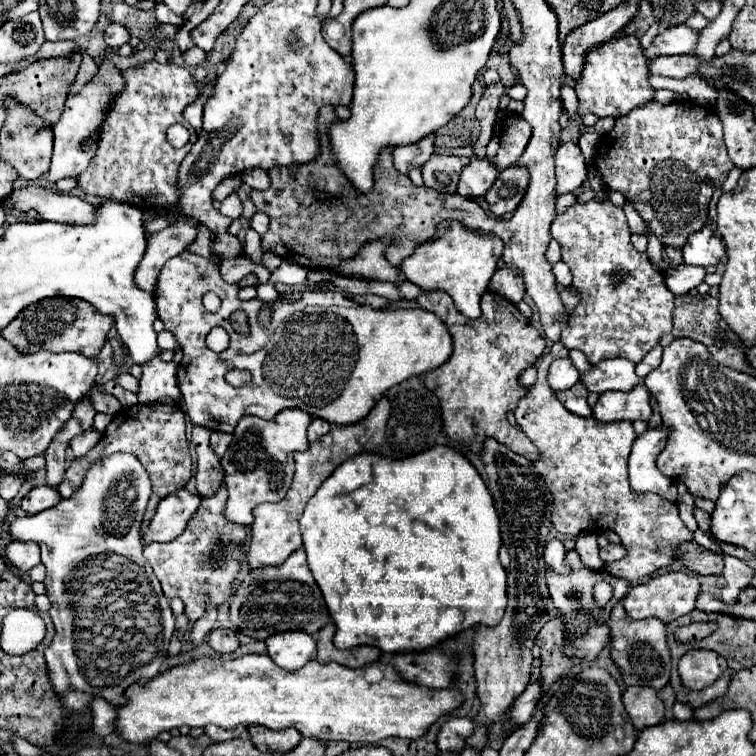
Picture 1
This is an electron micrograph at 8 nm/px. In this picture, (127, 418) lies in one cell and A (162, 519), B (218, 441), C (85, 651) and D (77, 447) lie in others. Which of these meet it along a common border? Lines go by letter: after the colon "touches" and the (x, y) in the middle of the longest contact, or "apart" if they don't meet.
A: touches (159, 502)
B: apart
C: touches (140, 464)
D: touches (91, 448)

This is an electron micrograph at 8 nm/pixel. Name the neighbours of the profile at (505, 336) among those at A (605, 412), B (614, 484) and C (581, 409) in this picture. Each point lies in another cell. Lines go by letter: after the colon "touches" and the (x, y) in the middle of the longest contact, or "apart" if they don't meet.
A: apart
B: touches (531, 443)
C: apart

